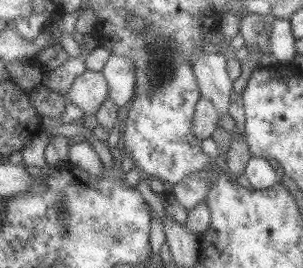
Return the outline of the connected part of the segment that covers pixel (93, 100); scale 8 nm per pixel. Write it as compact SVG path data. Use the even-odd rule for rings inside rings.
M85 69L76 76L70 89L66 91L66 102L70 101L82 111L82 121L96 115L96 110L107 98L107 82L101 71Z

